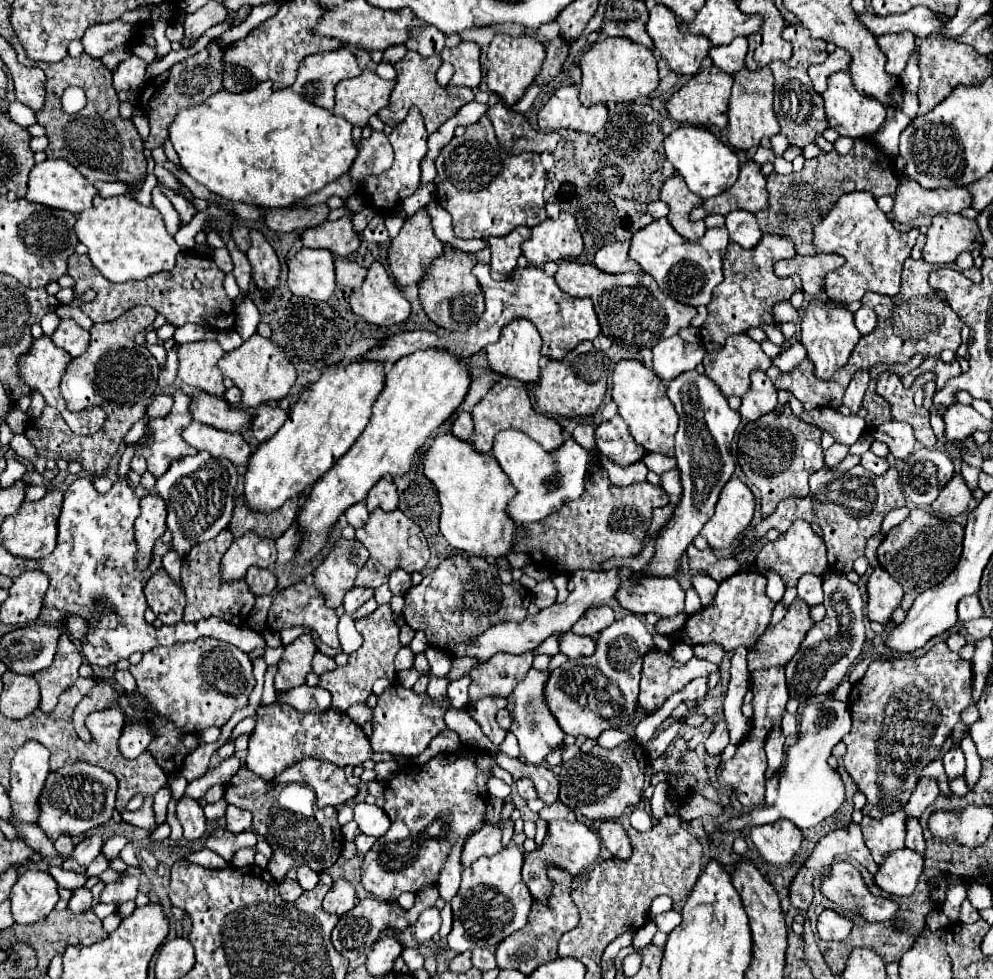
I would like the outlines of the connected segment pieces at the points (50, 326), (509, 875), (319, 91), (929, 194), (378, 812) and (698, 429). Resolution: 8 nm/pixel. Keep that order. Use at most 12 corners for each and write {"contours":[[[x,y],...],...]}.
{"contours":[[[47,313],[41,319],[43,335],[51,337],[59,325],[59,315]],[[523,849],[479,857],[451,899],[455,953],[527,925]],[[353,53],[305,57],[291,89],[333,109],[335,85],[357,77]],[[899,181],[891,219],[961,213],[971,205],[965,187],[923,189]],[[355,805],[355,823],[363,835],[381,837],[389,817],[377,805]],[[697,371],[667,383],[683,497],[645,573],[671,577],[713,517],[741,423]]]}

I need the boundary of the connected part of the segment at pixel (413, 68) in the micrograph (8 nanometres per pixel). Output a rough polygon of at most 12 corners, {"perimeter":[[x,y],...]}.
{"perimeter":[[417,51],[395,63],[391,101],[377,115],[399,125],[411,107],[435,133],[475,99],[467,87],[439,87],[441,57]]}

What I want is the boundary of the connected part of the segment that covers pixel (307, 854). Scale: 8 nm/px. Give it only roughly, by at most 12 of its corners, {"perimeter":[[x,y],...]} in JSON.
{"perimeter":[[243,765],[227,803],[253,813],[273,847],[267,871],[321,873],[343,845],[337,809],[307,785],[267,783]]}

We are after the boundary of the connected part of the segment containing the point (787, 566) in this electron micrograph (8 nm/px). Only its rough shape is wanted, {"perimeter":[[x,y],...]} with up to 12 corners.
{"perimeter":[[795,521],[755,559],[785,587],[827,571],[827,551],[809,523]]}

